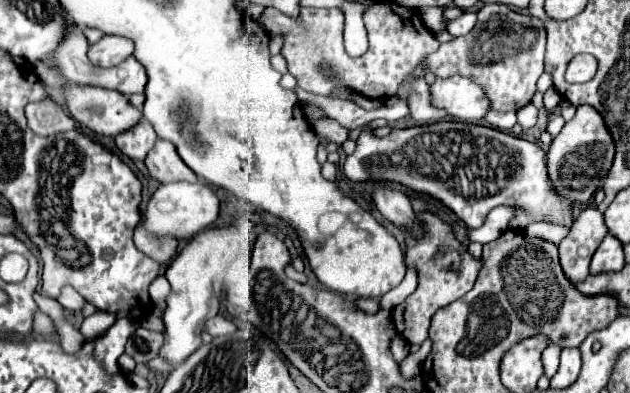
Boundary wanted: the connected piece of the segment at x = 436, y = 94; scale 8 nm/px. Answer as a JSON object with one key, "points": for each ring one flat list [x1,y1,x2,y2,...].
{"points":[[458,75,448,79,436,79,430,85,430,101,436,109,444,109,450,117,466,123,482,121,484,113,490,109,482,87]]}

